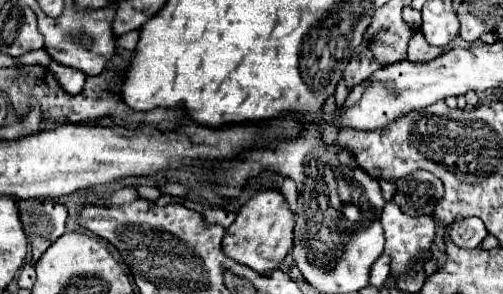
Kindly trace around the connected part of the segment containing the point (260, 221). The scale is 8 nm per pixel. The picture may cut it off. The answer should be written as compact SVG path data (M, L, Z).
M276 190L258 192L248 200L246 206L242 206L232 226L226 228L222 250L224 254L228 254L228 258L256 270L258 274L272 274L272 270L280 266L280 262L292 248L292 228L294 216L286 206L284 196Z

